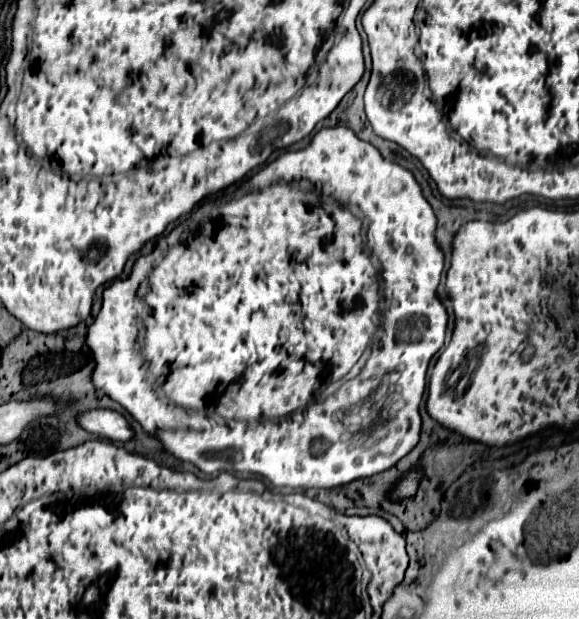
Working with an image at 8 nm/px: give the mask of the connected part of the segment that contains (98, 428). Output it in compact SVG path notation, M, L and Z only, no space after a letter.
M92 410L80 416L80 426L98 438L112 442L128 442L134 438L134 430L128 420L114 410Z

